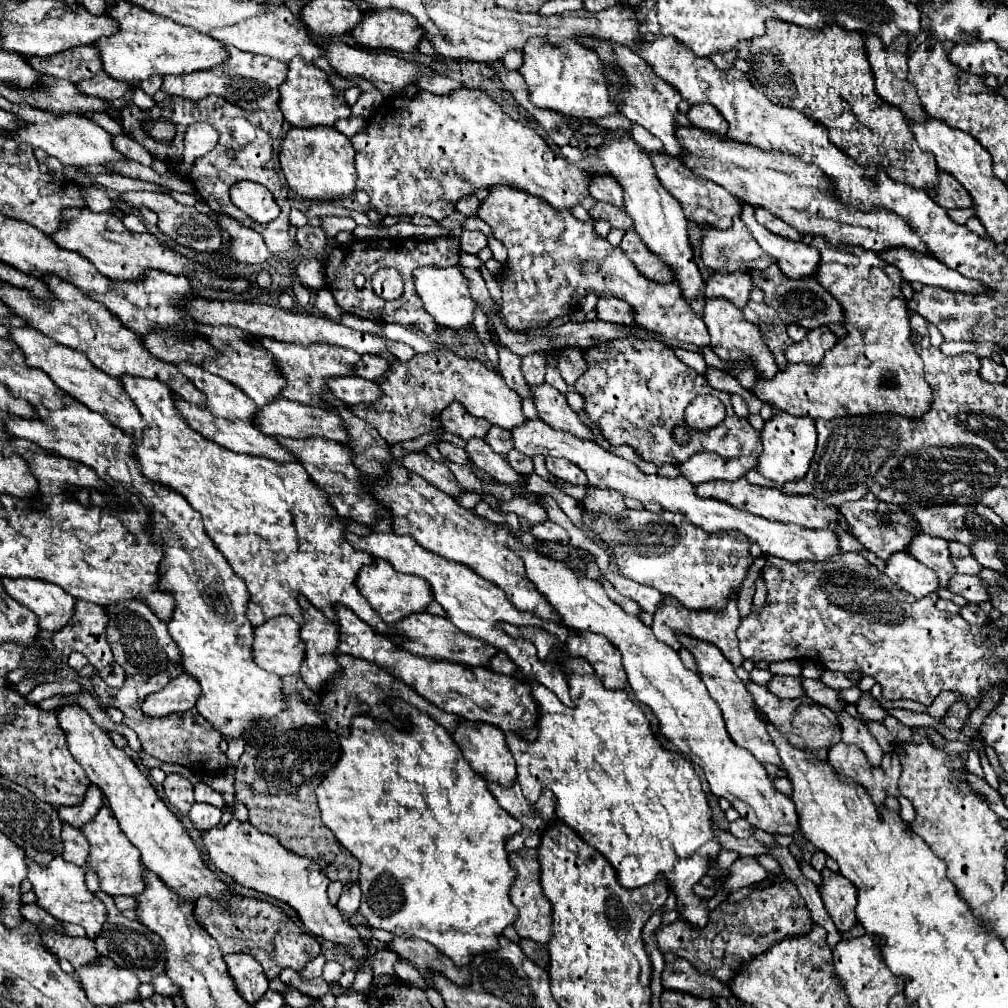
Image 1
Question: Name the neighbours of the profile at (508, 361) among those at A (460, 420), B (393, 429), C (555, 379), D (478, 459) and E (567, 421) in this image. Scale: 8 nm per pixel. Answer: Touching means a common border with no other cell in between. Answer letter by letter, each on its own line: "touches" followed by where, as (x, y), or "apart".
A: apart
B: touches (508, 384)
C: apart
D: apart
E: touches (531, 393)

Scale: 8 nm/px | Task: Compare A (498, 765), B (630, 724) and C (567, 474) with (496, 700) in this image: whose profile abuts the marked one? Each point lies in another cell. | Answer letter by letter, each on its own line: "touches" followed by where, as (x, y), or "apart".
A: touches (486, 723)
B: touches (536, 712)
C: apart

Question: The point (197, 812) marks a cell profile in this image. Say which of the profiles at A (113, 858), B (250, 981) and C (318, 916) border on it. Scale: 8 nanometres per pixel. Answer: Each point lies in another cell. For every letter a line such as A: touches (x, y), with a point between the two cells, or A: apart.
A: apart
B: apart
C: touches (211, 827)

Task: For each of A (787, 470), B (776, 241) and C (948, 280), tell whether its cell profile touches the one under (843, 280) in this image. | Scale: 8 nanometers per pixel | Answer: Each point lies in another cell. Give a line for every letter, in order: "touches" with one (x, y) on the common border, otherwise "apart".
A: touches (795, 415)
B: touches (817, 263)
C: touches (892, 265)

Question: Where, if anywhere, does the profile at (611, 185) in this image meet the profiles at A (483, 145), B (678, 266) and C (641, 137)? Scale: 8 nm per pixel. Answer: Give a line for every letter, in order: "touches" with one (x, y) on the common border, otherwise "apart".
A: touches (591, 184)
B: touches (621, 186)
C: apart

